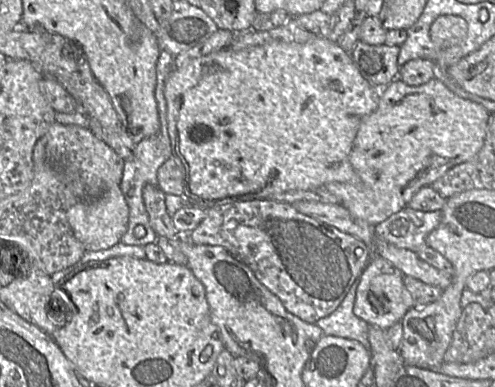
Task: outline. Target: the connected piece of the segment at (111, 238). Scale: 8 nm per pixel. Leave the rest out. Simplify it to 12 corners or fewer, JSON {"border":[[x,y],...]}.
{"border":[[119,186],[73,205],[67,219],[86,251],[120,243],[129,207]]}

